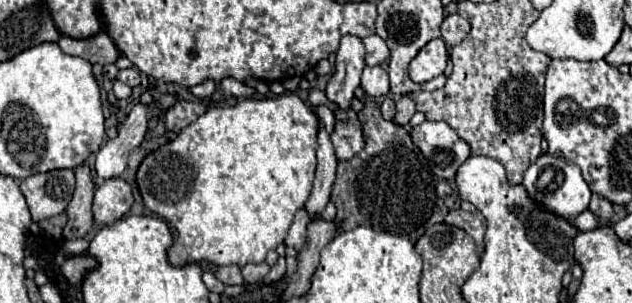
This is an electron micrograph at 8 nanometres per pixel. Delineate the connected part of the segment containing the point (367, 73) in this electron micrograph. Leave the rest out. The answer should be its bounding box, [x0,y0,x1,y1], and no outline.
[361,65,389,97]

